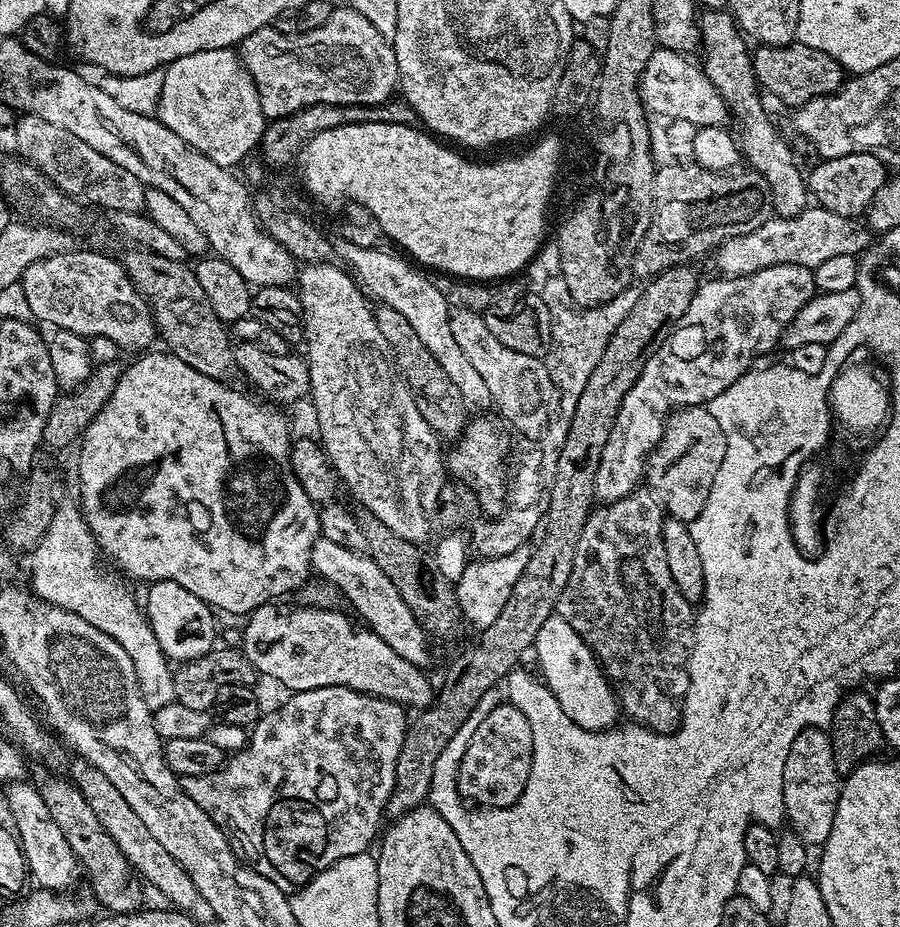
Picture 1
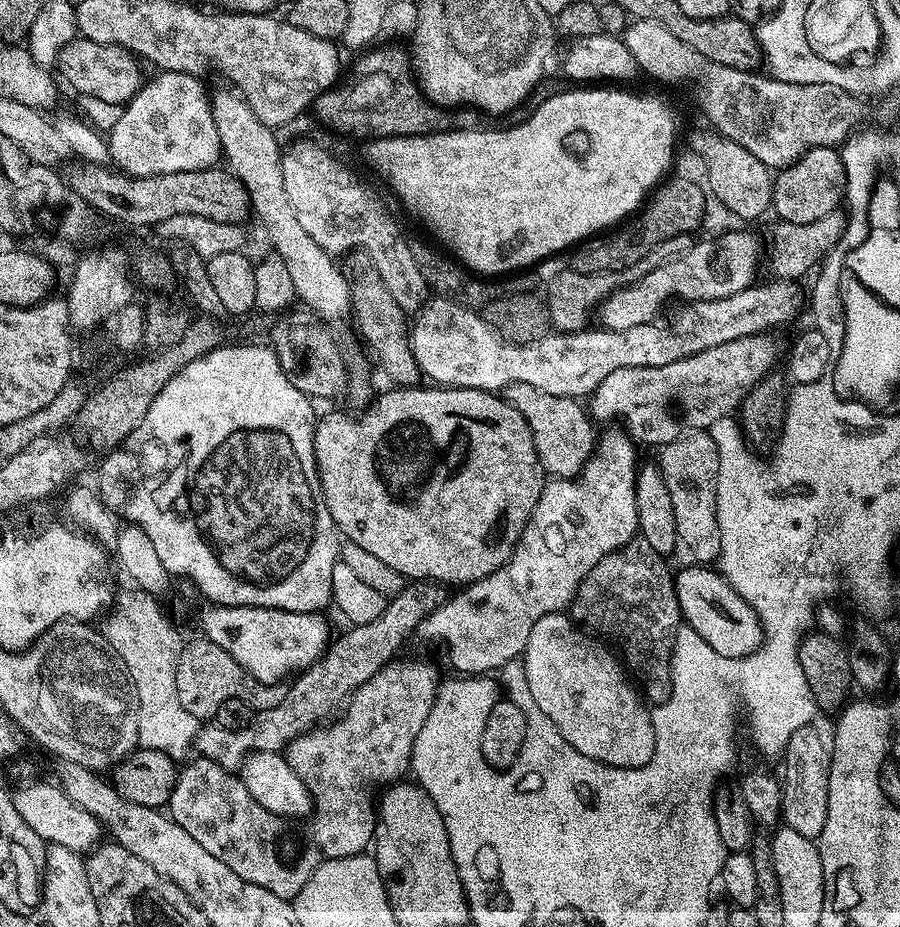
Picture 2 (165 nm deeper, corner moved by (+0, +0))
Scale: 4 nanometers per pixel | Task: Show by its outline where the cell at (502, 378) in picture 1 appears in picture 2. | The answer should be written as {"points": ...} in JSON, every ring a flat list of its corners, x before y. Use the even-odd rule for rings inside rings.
{"points":[[512,384,508,387,506,399,516,407,518,414,522,414,522,418,526,418,540,467,549,477,571,480,584,471,586,462,596,447,598,436,595,431,592,433,593,421,579,399,542,394,540,390,534,390,534,386,525,384]]}

